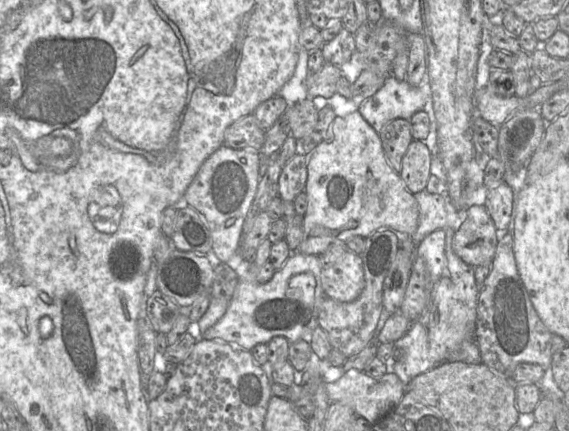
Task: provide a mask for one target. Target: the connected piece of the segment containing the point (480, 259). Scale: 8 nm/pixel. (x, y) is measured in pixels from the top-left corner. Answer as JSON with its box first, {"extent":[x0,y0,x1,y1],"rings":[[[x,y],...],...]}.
{"extent":[452,205,497,267],"rings":[[[473,205],[455,232],[452,247],[465,263],[474,267],[490,265],[497,247],[497,228],[485,205]]]}

